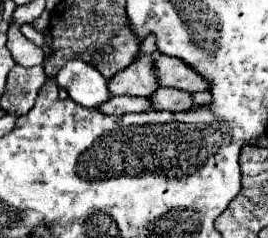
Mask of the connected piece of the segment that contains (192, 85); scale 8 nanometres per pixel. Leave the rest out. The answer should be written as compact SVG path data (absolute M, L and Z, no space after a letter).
M155 52L153 54L153 66L155 66L155 76L157 76L159 86L177 88L177 90L183 90L183 92L199 92L199 90L209 88L205 78L199 76L197 72L193 72L179 58Z

